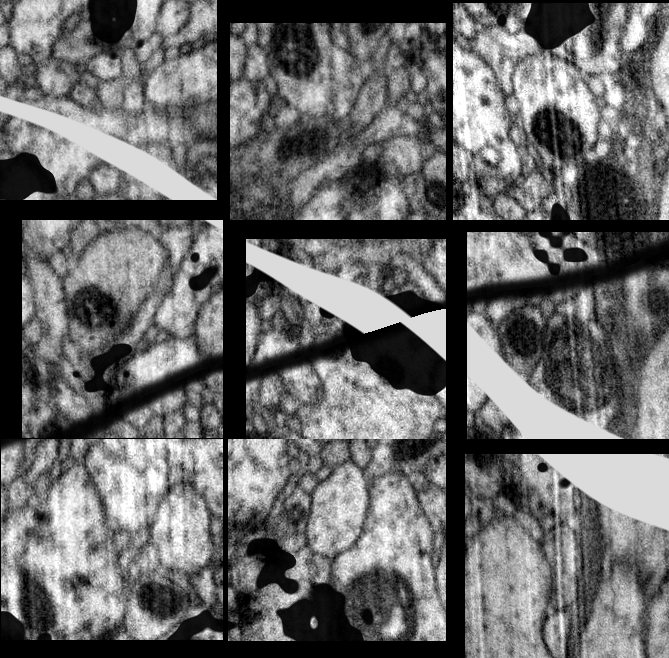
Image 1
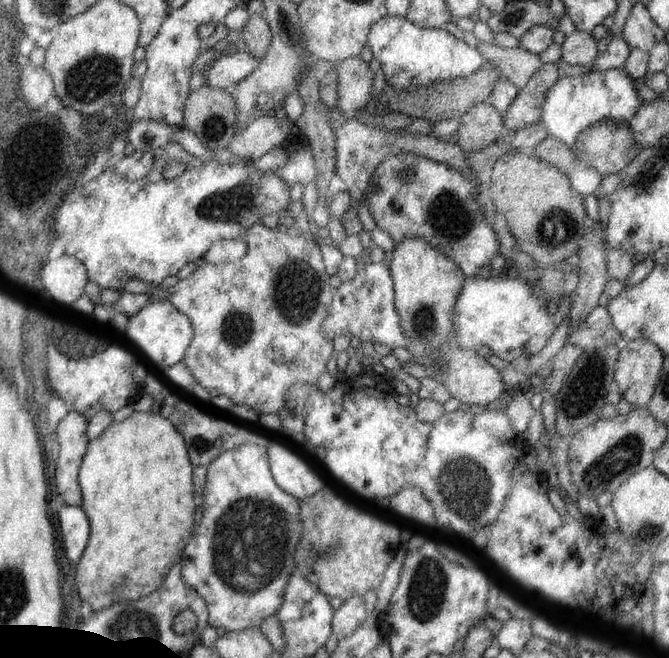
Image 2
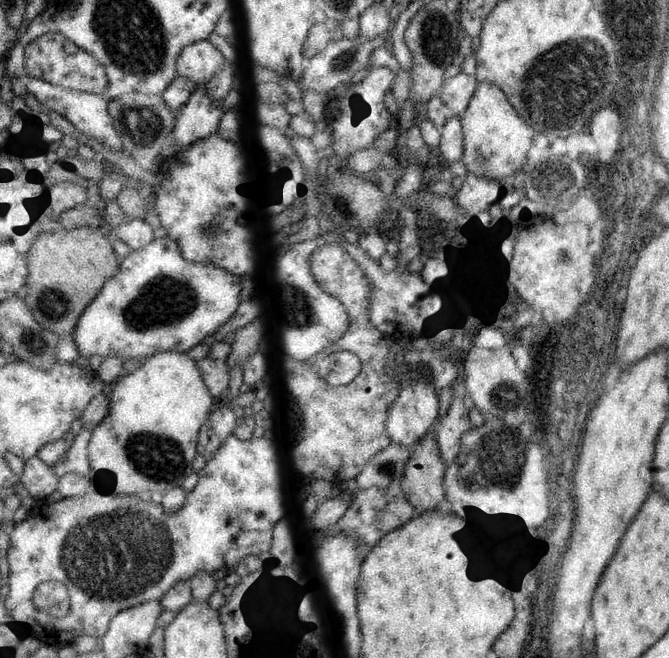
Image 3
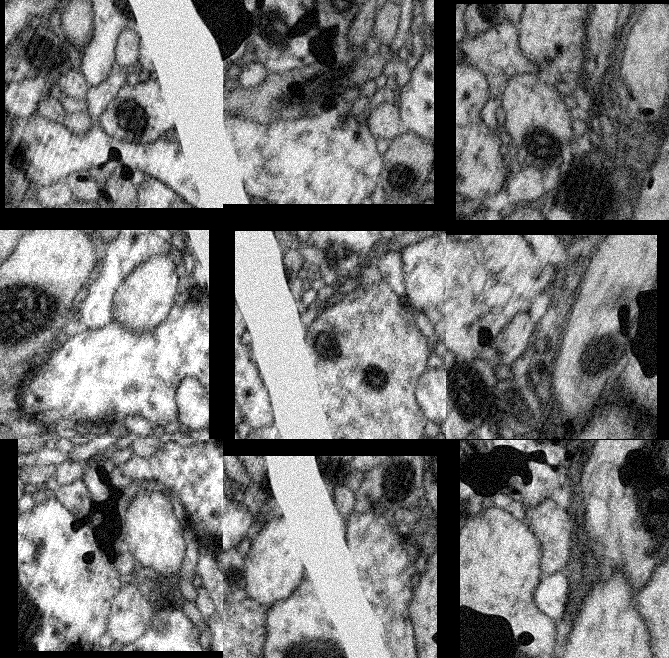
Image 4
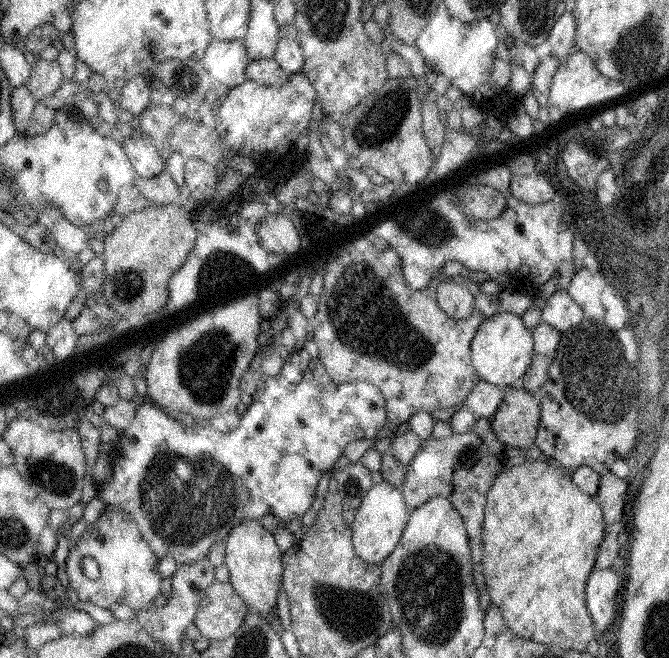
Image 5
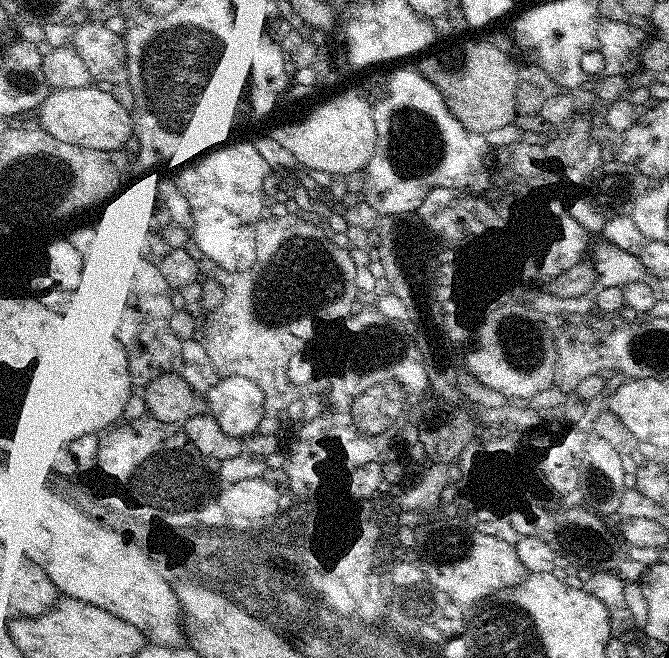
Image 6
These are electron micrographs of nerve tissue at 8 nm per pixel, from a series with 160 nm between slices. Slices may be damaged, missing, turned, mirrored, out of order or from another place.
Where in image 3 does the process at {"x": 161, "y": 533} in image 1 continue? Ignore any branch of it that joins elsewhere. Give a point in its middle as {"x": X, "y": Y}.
{"x": 197, "y": 648}

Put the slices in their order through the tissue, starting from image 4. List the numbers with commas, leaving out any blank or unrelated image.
4, 1, 2, 5, 6, 3

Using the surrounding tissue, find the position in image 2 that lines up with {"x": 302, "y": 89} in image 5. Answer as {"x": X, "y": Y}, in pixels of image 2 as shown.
{"x": 381, "y": 33}

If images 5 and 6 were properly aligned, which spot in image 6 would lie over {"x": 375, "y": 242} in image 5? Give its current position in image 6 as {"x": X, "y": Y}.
{"x": 360, "y": 309}

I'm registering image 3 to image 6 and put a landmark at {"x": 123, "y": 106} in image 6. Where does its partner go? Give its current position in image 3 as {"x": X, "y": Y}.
{"x": 171, "y": 604}

